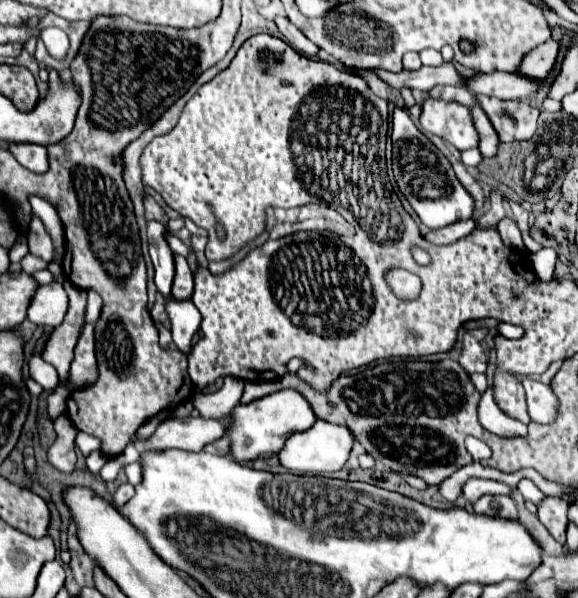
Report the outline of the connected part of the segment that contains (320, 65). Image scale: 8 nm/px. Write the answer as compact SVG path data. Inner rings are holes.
M255 34L251 48L241 48L229 68L203 84L185 104L177 126L163 136L155 136L145 146L139 158L143 186L159 192L163 200L183 218L193 220L197 226L209 232L209 244L205 252L209 260L229 258L245 242L259 236L265 230L265 208L295 208L309 202L321 202L303 188L303 182L297 176L293 154L289 150L289 138L291 122L297 116L301 102L317 88L331 84L335 84L335 68L331 64L311 60L295 52L277 36ZM217 224L225 228L223 240L217 236Z

